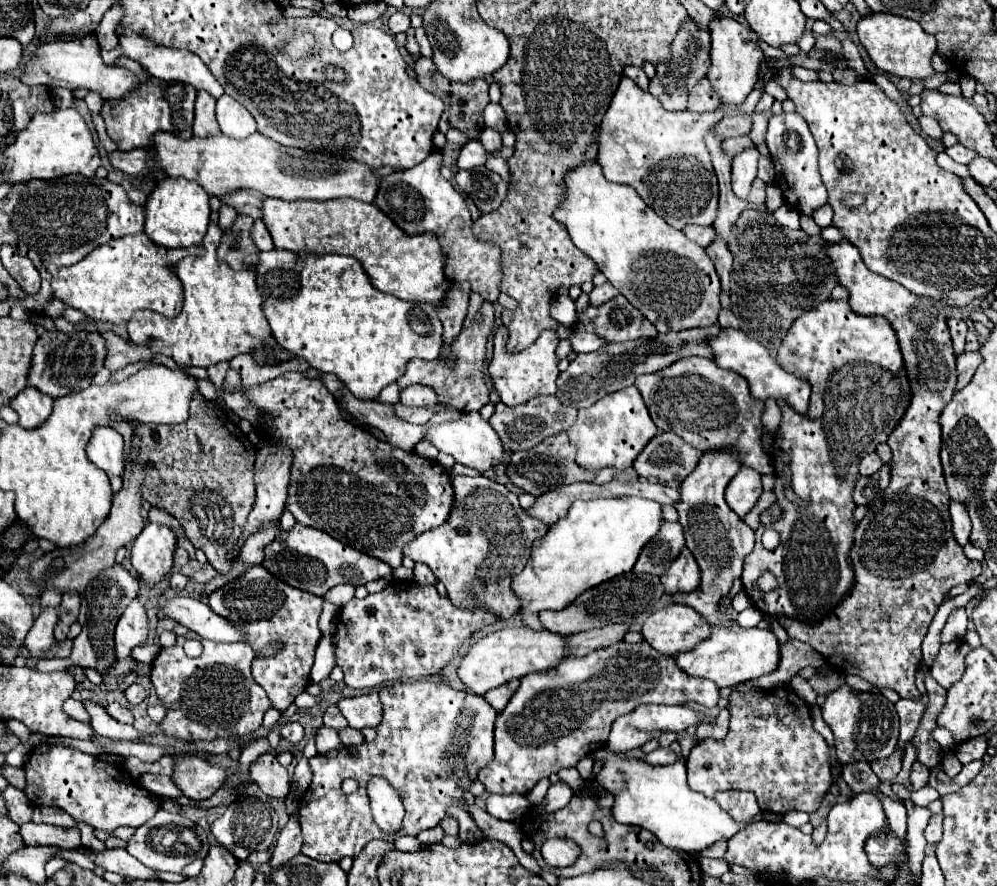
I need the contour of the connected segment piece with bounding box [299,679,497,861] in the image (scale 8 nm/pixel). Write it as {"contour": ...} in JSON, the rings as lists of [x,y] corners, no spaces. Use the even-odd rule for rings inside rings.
{"contour":[[[415,681],[415,683],[393,683],[379,691],[383,703],[383,719],[377,725],[377,739],[373,743],[363,743],[359,747],[341,747],[337,751],[323,755],[315,755],[309,759],[313,781],[309,789],[299,799],[299,823],[303,831],[303,855],[315,861],[341,861],[343,857],[357,857],[373,839],[395,841],[401,835],[417,835],[423,829],[433,829],[445,815],[447,805],[457,803],[455,799],[463,797],[463,791],[477,779],[477,769],[483,769],[493,759],[493,729],[497,711],[475,693],[455,691],[447,685],[435,681]],[[373,775],[385,777],[401,795],[405,803],[405,819],[403,827],[389,835],[383,833],[371,815],[369,799],[365,793],[365,785]],[[353,777],[359,781],[359,791],[343,793],[341,781]]]}

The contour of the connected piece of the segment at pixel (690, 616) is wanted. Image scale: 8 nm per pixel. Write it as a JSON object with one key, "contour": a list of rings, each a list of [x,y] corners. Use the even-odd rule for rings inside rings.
{"contour":[[[673,603],[653,611],[643,623],[643,639],[663,655],[679,655],[709,635],[709,623],[693,607]]]}

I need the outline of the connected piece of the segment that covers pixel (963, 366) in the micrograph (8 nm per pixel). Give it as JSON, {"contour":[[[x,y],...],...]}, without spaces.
{"contour":[[[969,351],[969,353],[963,353],[961,357],[957,357],[957,375],[959,375],[957,391],[963,389],[971,381],[971,377],[979,365],[981,365],[981,353],[979,351]]]}

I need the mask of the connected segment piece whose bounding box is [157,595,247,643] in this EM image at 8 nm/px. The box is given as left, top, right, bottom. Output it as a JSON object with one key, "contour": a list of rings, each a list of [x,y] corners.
{"contour":[[[181,595],[171,597],[171,599],[161,597],[157,609],[165,617],[169,617],[169,619],[177,621],[179,625],[185,625],[187,629],[195,631],[203,639],[211,639],[211,641],[217,641],[217,643],[247,641],[245,635],[239,629],[235,629],[233,625],[229,625],[229,621],[225,621],[223,617],[215,615],[199,599],[181,597]]]}

